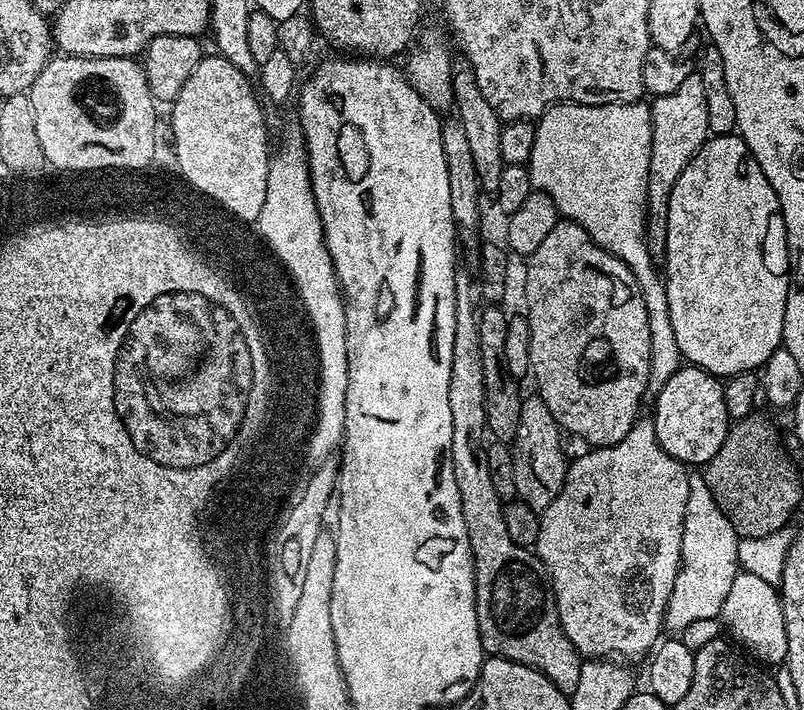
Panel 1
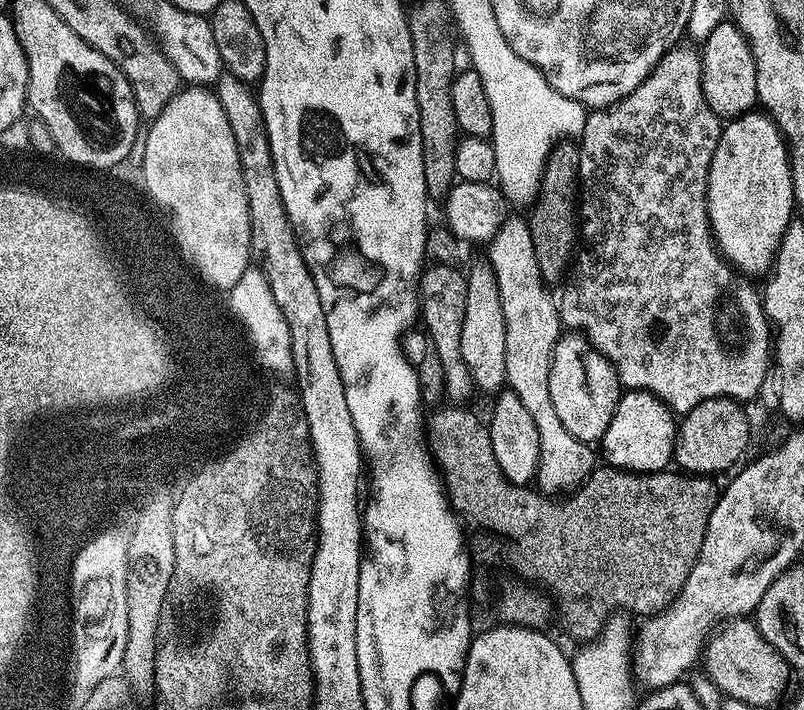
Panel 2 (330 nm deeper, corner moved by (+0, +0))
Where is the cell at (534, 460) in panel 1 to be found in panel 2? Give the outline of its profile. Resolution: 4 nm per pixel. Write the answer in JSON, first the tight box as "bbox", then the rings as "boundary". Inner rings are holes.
{"bbox":[486,215,593,494],"boundary":[[[509,215],[500,223],[487,248],[486,263],[492,268],[498,284],[502,315],[506,317],[506,384],[522,398],[522,406],[534,414],[534,426],[538,426],[540,469],[536,472],[535,483],[545,494],[574,490],[593,470],[593,449],[562,426],[562,418],[558,418],[558,410],[554,410],[554,401],[550,399],[552,355],[562,335],[560,309],[538,270],[527,219],[523,215]]]}

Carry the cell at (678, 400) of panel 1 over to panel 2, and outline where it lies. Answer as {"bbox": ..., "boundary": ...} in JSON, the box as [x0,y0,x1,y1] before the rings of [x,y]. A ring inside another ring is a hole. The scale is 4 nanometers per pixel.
{"bbox":[598,390,678,472],"boundary":[[[628,390],[621,395],[618,406],[614,410],[614,418],[610,418],[610,426],[606,426],[606,434],[598,442],[604,447],[604,456],[609,465],[626,472],[663,472],[673,463],[676,450],[676,434],[678,420],[671,408],[649,392]]]}

